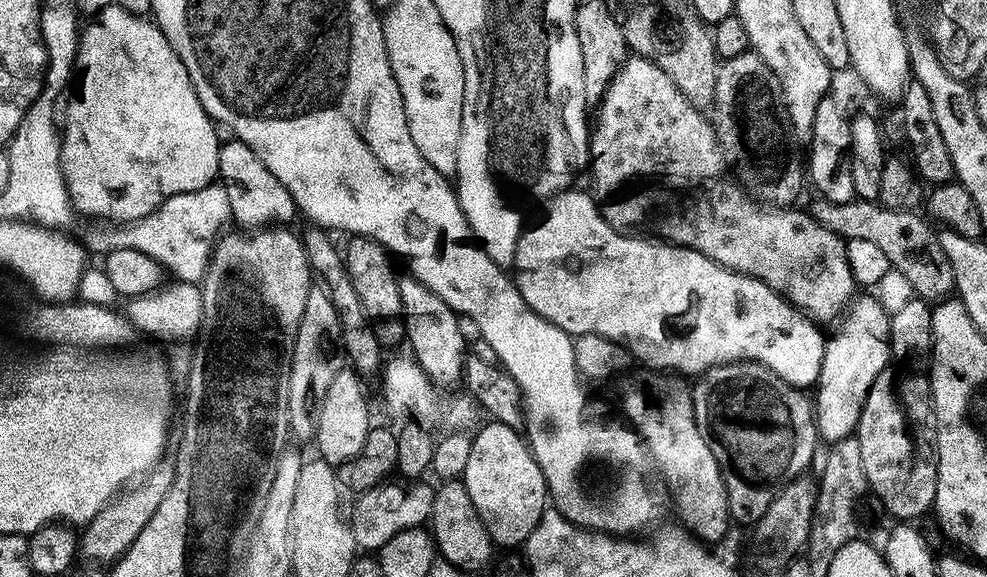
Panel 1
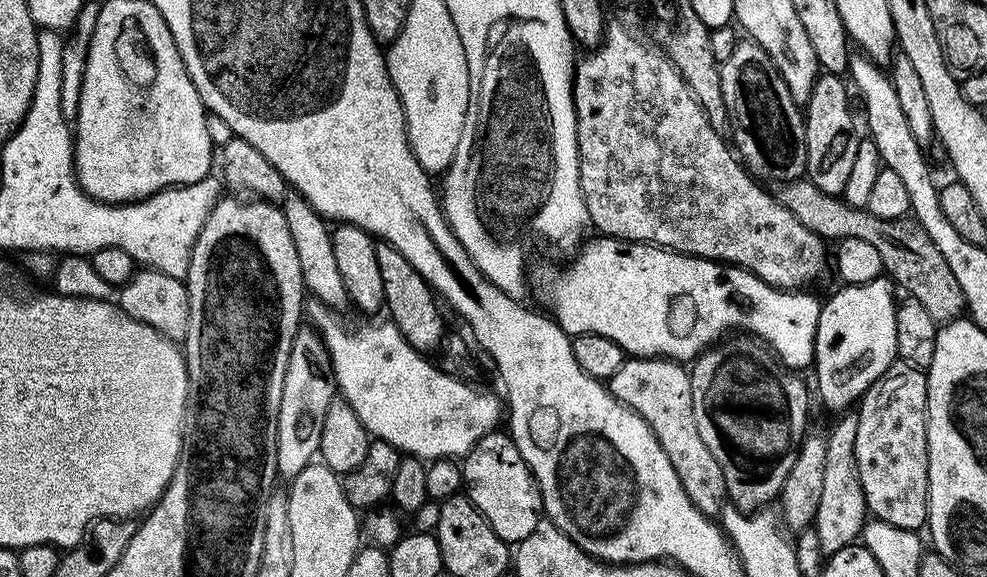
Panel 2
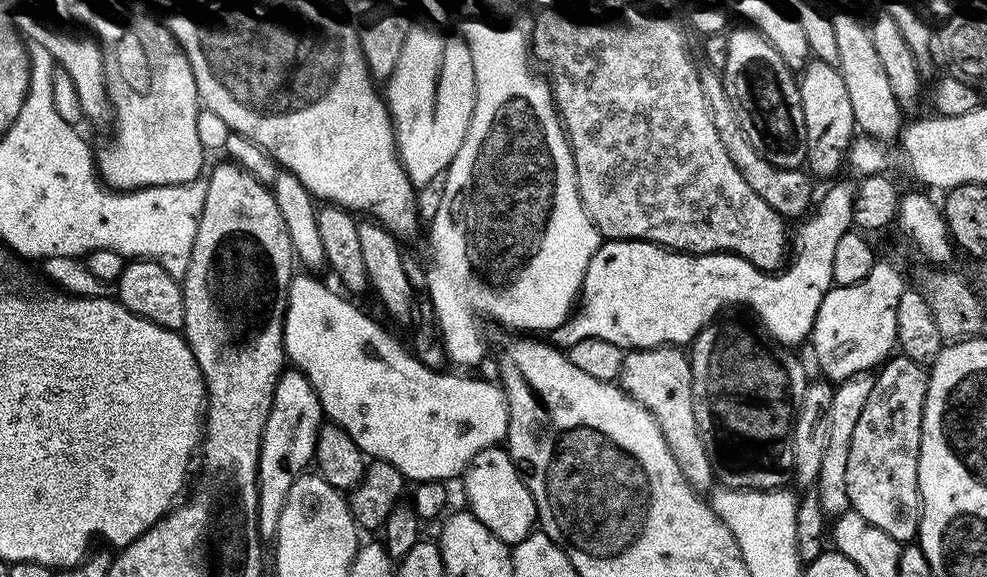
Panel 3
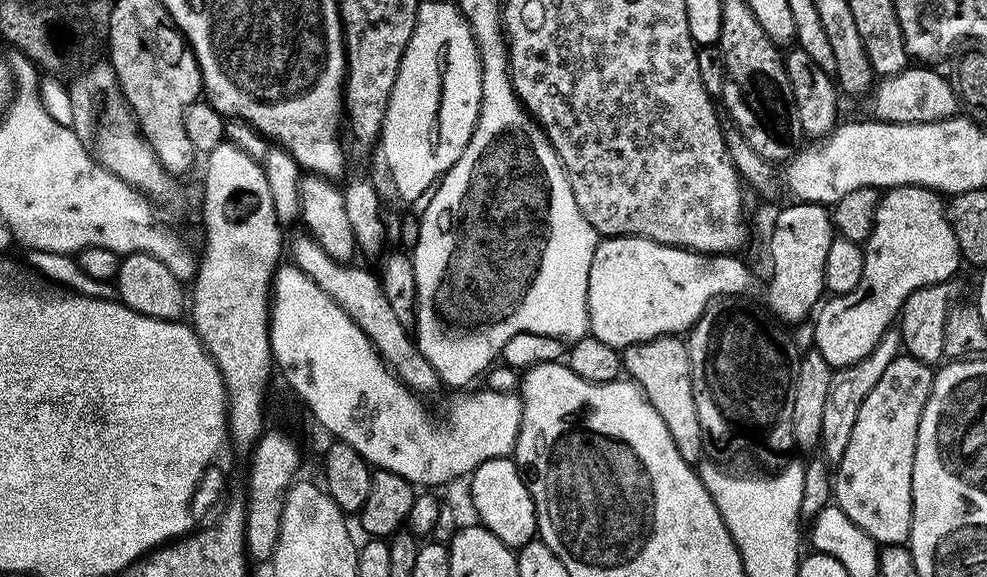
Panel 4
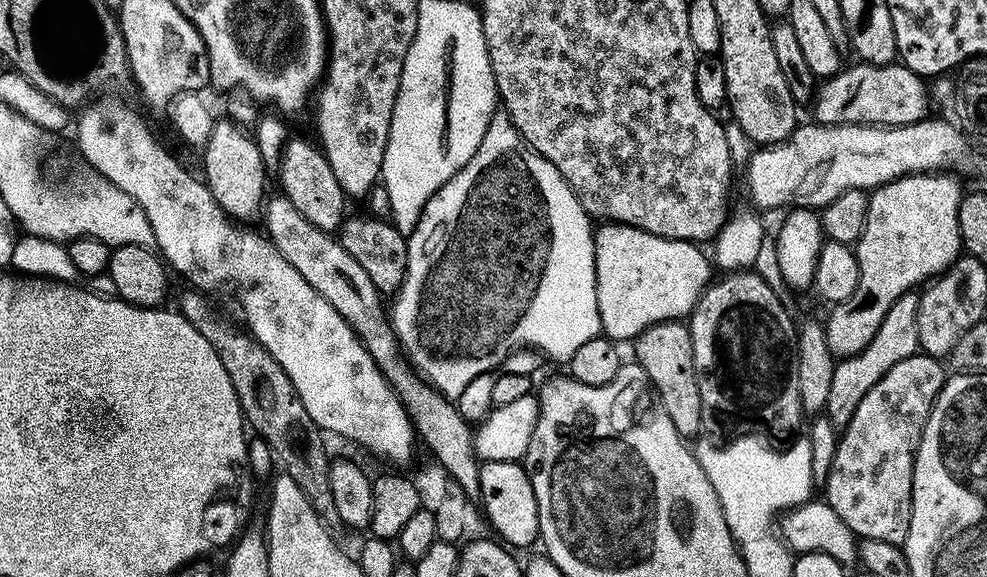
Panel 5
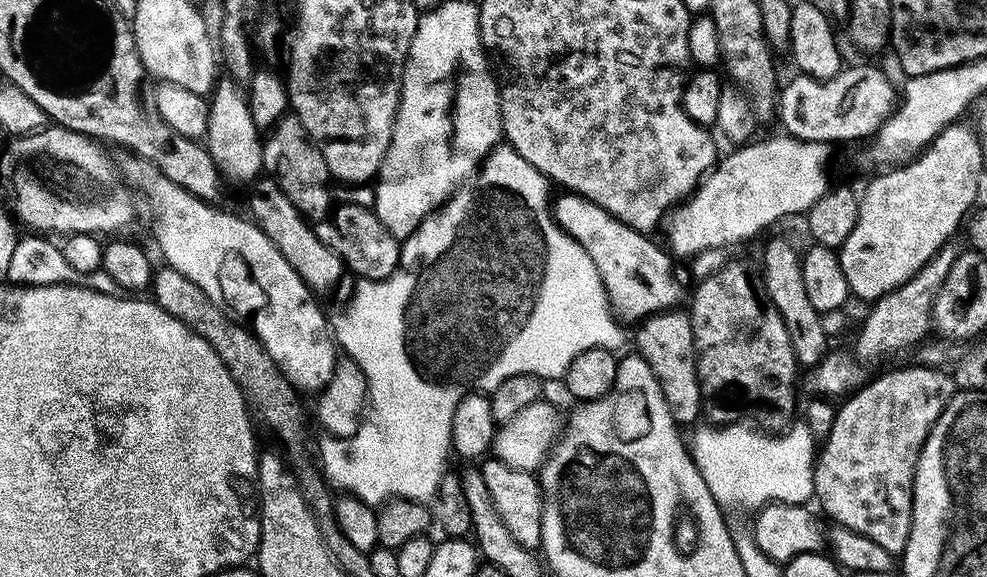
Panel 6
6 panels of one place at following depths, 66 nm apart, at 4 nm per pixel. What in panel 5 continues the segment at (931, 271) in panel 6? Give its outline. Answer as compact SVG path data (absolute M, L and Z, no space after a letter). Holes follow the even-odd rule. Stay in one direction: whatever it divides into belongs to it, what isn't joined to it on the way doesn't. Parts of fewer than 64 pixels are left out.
M907 294L894 302L881 325L878 326L873 340L861 350L860 354L841 359L837 363L834 377L831 378L829 397L824 411L836 428L843 428L848 424L862 398L882 379L886 370L890 370L890 366L917 355L920 348L920 339L916 329L917 301L915 295Z

